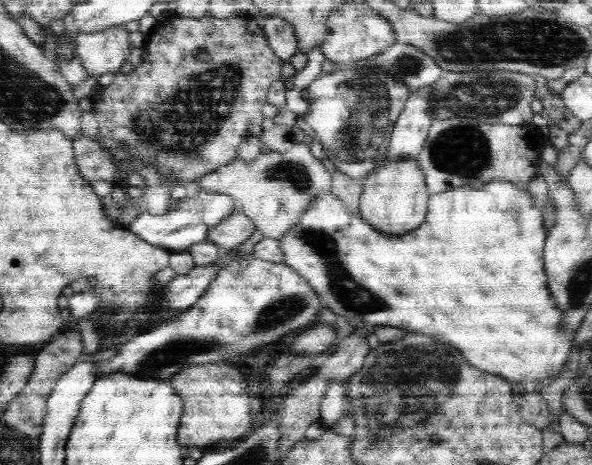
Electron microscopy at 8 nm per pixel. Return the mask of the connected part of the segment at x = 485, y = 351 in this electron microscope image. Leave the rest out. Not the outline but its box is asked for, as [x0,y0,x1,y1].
[277,180,575,394]

